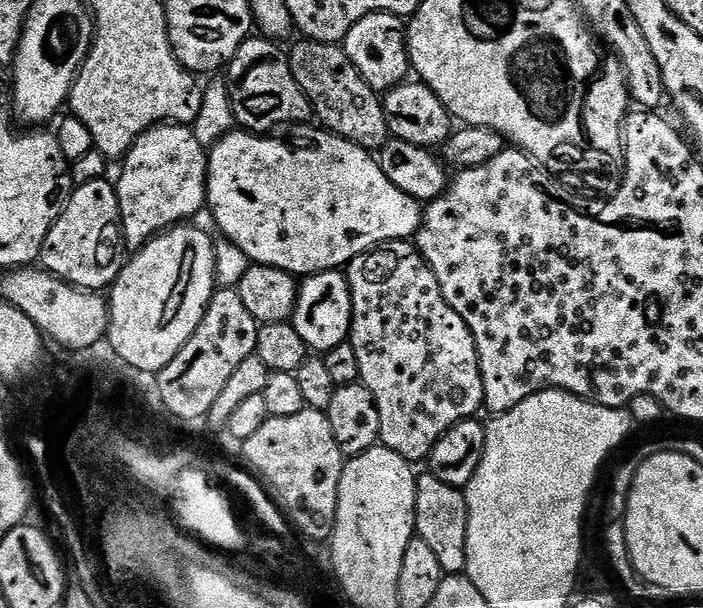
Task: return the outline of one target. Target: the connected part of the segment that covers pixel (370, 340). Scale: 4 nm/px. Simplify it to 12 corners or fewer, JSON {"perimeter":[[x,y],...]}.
{"perimeter":[[415,246],[346,265],[379,443],[416,466],[484,408],[476,343]]}

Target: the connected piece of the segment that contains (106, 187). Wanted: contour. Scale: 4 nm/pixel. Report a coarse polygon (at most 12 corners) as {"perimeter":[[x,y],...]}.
{"perimeter":[[111,179],[79,185],[39,263],[108,290],[126,263]]}

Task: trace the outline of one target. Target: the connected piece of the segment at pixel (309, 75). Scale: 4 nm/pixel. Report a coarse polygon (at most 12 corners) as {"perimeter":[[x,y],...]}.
{"perimeter":[[307,38],[288,61],[315,119],[369,150],[384,101],[340,44]]}

